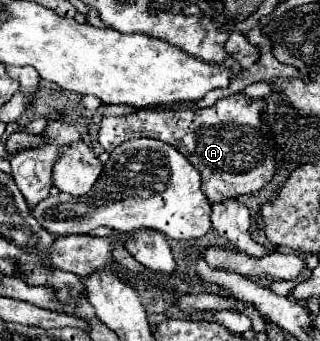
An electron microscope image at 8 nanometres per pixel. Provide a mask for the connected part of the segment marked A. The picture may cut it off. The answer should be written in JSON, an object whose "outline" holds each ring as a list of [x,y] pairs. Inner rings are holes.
{"outline":[[[242,93],[224,97],[212,107],[198,109],[194,105],[174,103],[170,109],[146,107],[130,113],[128,117],[104,117],[98,131],[98,141],[104,151],[112,153],[120,143],[134,139],[136,129],[140,135],[160,139],[176,147],[202,175],[202,193],[208,203],[236,199],[262,189],[270,177],[274,177],[276,163],[276,141],[274,131],[266,121],[266,101],[250,99]]]}

